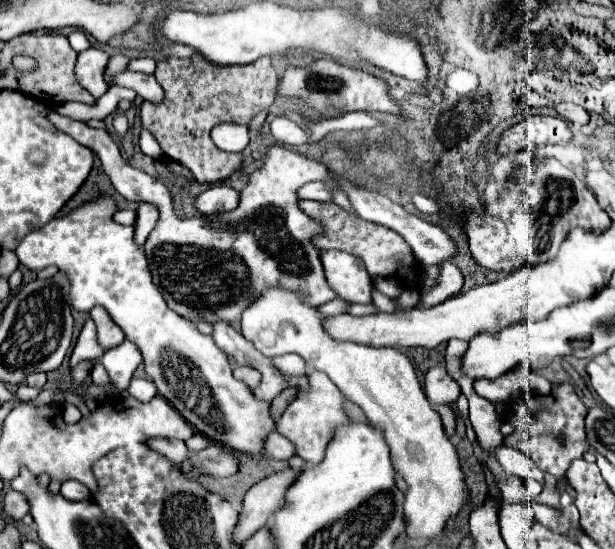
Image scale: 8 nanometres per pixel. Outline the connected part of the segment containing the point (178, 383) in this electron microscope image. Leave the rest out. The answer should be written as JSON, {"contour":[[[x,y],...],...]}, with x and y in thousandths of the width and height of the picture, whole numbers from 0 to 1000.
{"contour":[[[159,357],[107,393],[85,397],[29,444],[33,481],[55,495],[75,485],[94,485],[107,495],[115,515],[111,550],[127,568],[143,568],[159,554],[176,565],[205,616],[228,634],[237,681],[267,729],[332,794],[420,834],[429,823],[429,798],[446,783],[439,736],[416,729],[407,707],[377,685],[371,648],[348,627],[345,612],[325,608],[315,587],[273,561],[263,532],[247,517],[234,459],[218,441],[218,415],[182,401],[189,383],[182,357]]]}

